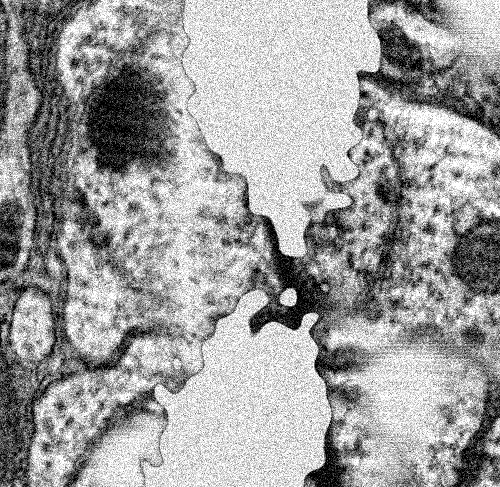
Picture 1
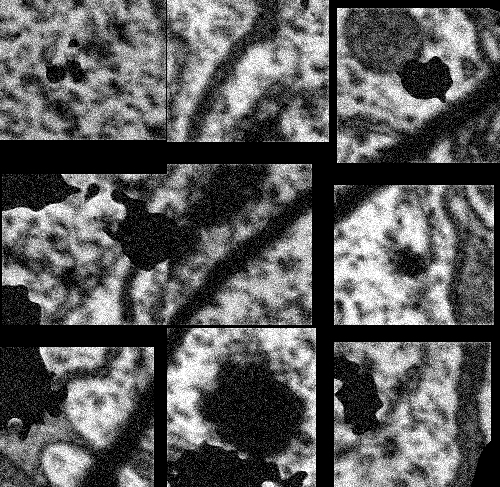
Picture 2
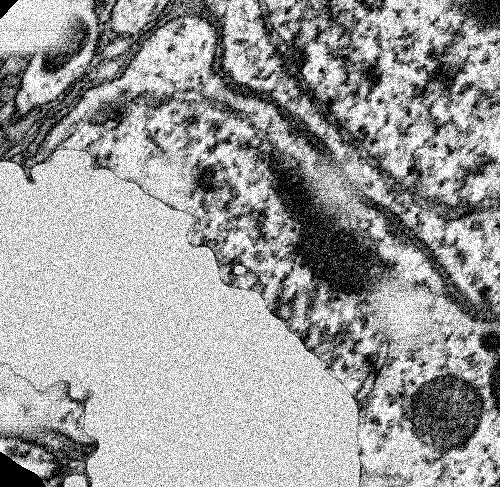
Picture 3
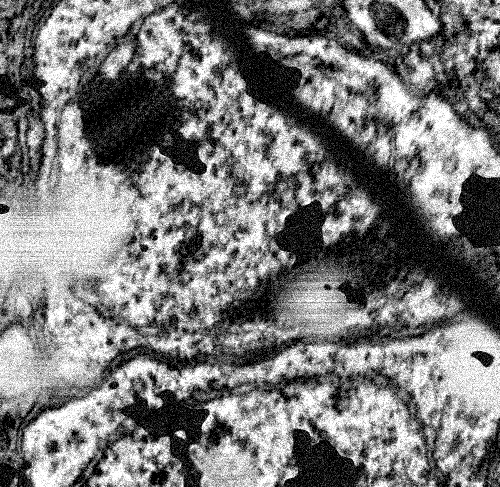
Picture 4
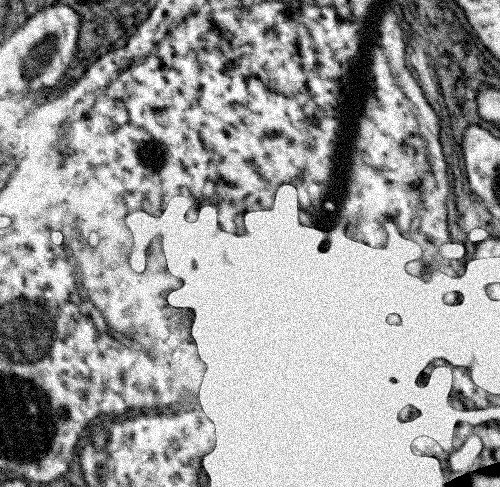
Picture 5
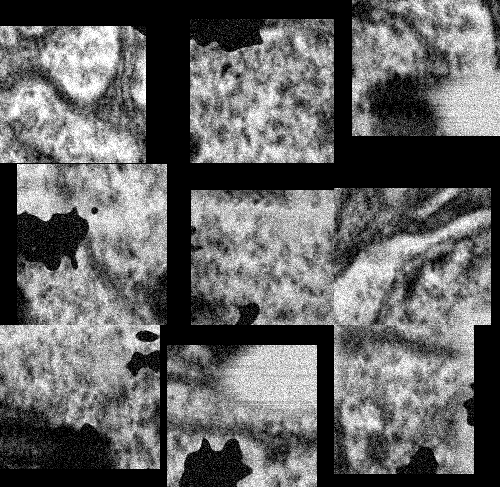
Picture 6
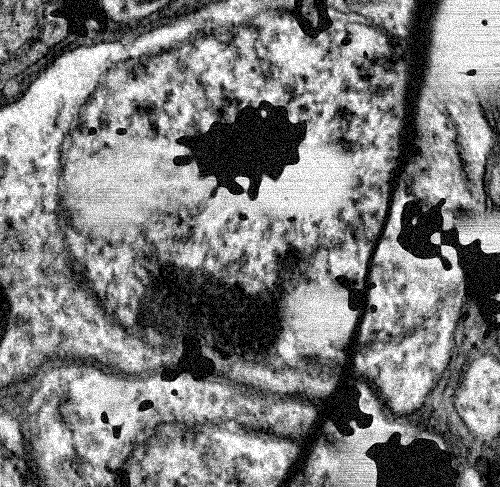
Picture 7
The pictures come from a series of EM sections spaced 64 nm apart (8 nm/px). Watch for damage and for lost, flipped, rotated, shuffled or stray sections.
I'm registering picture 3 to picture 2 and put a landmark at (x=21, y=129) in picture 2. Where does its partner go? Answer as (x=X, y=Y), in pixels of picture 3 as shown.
(x=409, y=47)

